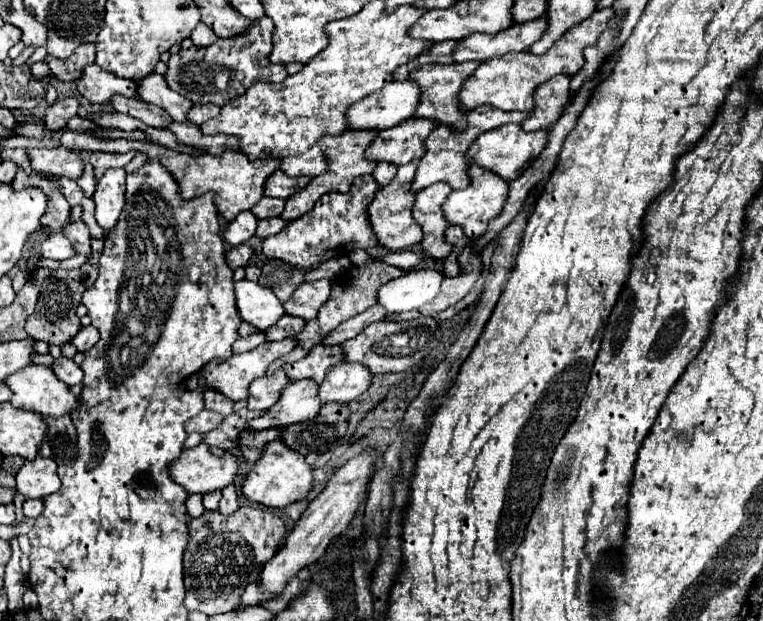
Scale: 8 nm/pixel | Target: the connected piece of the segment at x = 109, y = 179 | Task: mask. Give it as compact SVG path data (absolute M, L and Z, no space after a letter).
M107 170L105 176L97 182L93 200L97 206L97 224L105 232L113 230L113 226L117 226L121 210L125 208L125 170Z

